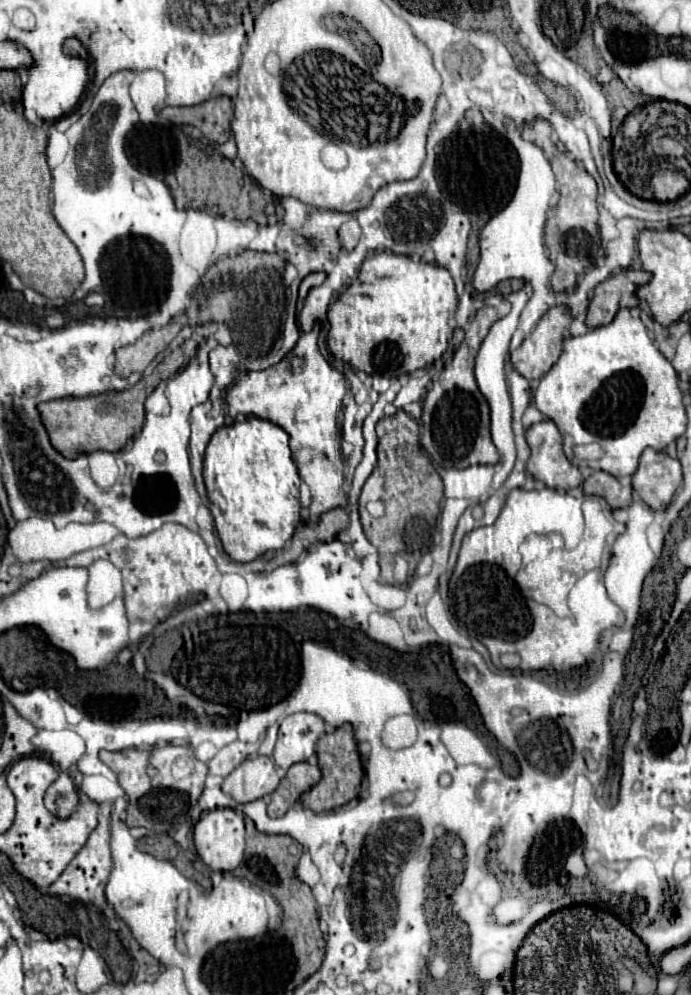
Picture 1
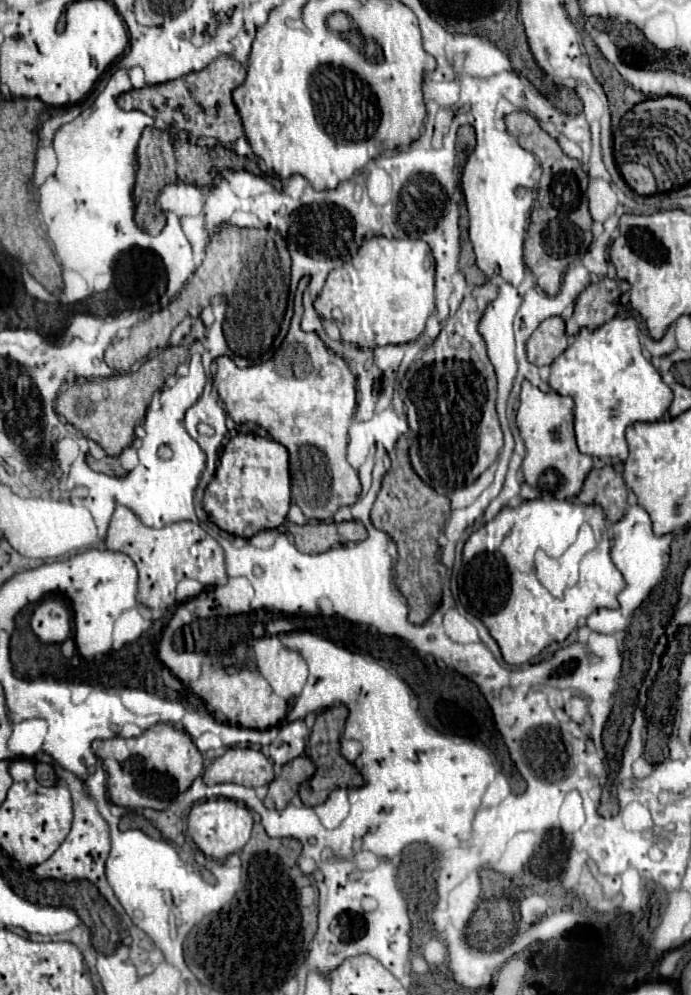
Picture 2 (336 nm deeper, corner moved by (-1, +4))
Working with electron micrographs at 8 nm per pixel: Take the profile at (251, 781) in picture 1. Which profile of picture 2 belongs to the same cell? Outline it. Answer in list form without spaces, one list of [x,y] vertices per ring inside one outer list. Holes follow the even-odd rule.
[[[229,748],[223,756],[213,760],[203,772],[203,782],[215,786],[221,782],[233,782],[249,788],[259,788],[275,778],[273,762],[259,750]]]

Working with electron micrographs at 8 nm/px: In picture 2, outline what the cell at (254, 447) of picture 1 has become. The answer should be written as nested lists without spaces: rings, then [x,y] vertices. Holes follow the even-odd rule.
[[[235,434],[219,458],[215,476],[205,488],[203,508],[213,522],[235,536],[253,538],[261,530],[275,530],[291,506],[289,454],[285,446],[255,434]]]

